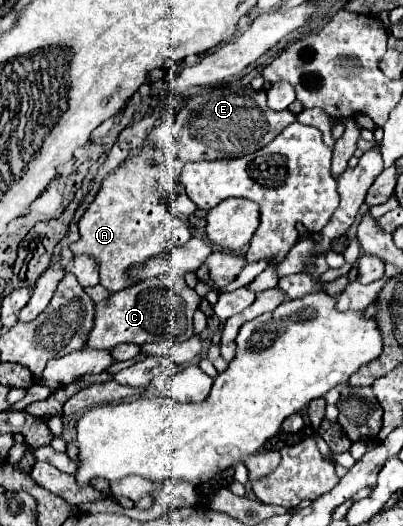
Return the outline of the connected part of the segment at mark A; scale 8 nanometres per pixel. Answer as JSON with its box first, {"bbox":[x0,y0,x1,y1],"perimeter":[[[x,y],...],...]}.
{"bbox":[70,147,192,293],"perimeter":[[[144,147],[138,155],[126,159],[116,171],[112,171],[104,179],[98,197],[94,199],[94,203],[88,207],[88,211],[80,219],[80,223],[78,223],[80,239],[70,245],[70,251],[74,255],[82,255],[82,253],[90,255],[98,263],[100,285],[104,285],[108,291],[114,293],[114,291],[132,287],[136,283],[136,279],[132,279],[128,275],[130,267],[144,265],[148,259],[152,259],[164,251],[172,251],[174,247],[184,245],[192,237],[190,227],[172,211],[172,205],[170,205],[170,197],[178,195],[182,189],[182,185],[178,181],[180,169],[182,169],[182,163],[176,159],[174,153],[166,153],[158,147]]]}

